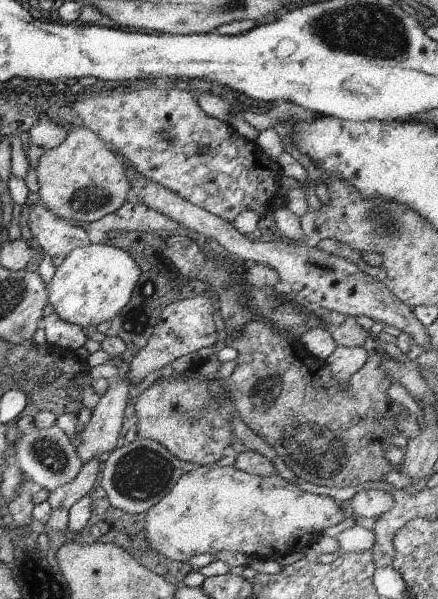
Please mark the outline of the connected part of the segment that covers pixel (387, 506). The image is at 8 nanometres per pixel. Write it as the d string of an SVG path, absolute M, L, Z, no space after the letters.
M368 489L357 492L349 505L349 513L366 518L378 518L388 512L395 503L394 494L381 489Z

